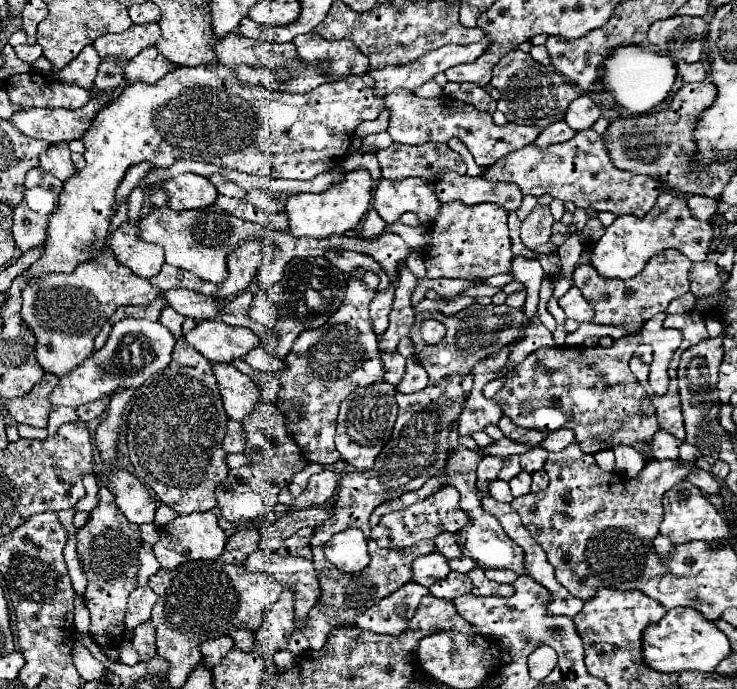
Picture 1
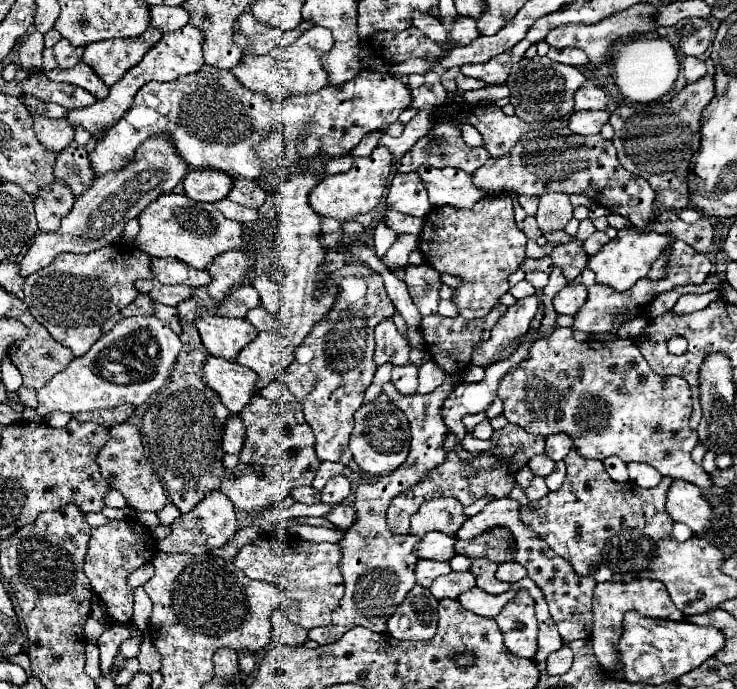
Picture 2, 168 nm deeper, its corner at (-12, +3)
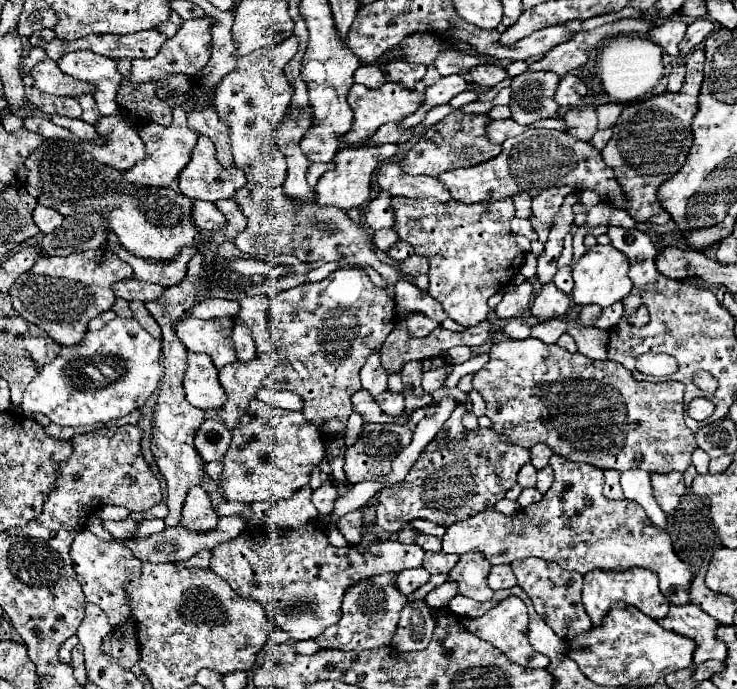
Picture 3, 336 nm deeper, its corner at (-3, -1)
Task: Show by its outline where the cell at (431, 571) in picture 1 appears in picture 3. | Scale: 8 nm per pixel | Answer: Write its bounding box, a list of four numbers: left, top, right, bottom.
[395,567,429,595]

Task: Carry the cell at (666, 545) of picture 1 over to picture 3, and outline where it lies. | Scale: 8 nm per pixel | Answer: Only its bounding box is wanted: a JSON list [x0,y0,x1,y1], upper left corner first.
[621,469,667,529]

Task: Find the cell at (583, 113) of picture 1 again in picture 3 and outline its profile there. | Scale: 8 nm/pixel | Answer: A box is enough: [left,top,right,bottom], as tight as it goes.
[553,73,587,109]

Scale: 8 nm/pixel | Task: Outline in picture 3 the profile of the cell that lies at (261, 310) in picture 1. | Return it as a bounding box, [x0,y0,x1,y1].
[233,321,257,363]

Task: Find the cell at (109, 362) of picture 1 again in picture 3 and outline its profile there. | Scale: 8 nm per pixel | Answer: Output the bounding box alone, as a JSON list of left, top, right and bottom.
[21,317,161,427]

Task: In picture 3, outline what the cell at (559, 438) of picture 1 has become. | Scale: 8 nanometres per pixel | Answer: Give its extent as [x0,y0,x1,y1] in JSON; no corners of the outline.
[529,445,551,469]

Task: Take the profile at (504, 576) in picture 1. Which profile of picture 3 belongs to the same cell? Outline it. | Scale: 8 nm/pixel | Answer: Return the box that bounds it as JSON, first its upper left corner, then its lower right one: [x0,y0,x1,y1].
[489,563,517,591]

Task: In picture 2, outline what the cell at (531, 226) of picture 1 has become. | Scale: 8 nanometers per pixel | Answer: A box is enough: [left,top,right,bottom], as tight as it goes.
[536,193,572,235]

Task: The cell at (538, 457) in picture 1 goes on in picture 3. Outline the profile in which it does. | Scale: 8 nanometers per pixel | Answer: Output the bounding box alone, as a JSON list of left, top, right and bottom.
[517,463,537,489]

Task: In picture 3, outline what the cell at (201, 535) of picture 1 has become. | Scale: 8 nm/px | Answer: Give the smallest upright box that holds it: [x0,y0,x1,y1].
[181,487,217,531]

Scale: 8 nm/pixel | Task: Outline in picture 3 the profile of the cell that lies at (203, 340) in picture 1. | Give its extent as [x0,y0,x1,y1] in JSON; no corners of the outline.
[175,317,235,369]

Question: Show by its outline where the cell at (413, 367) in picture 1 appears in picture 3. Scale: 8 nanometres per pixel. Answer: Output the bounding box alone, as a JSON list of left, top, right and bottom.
[423,367,447,393]

